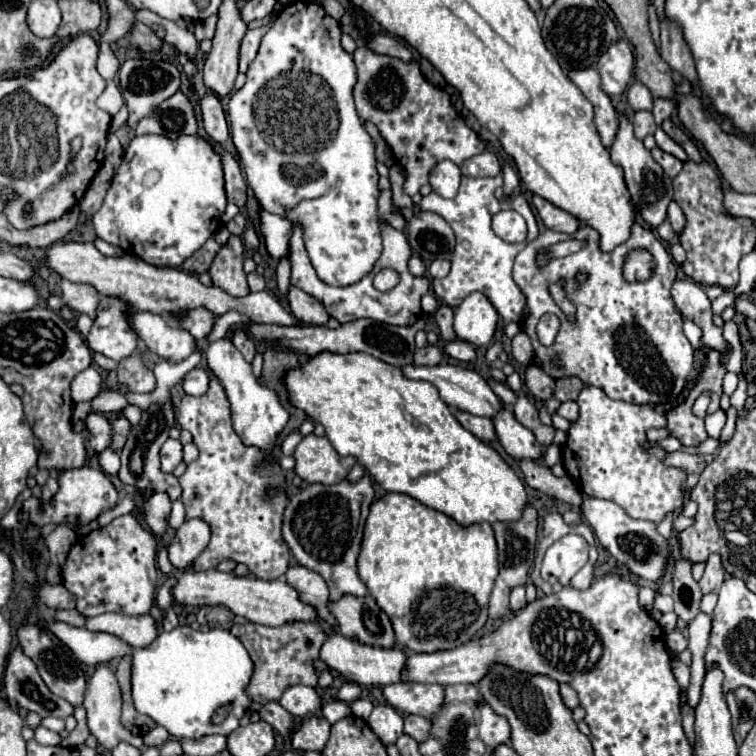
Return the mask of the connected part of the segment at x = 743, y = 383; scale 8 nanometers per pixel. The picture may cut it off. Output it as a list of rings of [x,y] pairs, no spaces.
[[[741,371],[738,374],[739,382],[737,389],[730,396],[730,403],[735,408],[739,409],[739,417],[744,418],[747,413],[742,412],[744,408],[744,404],[747,398],[747,380],[745,379],[745,375]]]

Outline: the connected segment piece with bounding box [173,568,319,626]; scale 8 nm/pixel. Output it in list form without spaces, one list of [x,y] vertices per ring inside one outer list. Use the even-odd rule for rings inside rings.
[[[185,570],[173,588],[173,598],[185,606],[205,606],[205,604],[223,604],[235,616],[243,616],[253,624],[263,626],[283,626],[291,622],[319,622],[315,616],[315,608],[311,604],[303,604],[299,600],[299,592],[291,588],[283,578],[277,580],[259,580],[253,576],[237,578],[233,574],[207,570],[207,572],[193,572]]]

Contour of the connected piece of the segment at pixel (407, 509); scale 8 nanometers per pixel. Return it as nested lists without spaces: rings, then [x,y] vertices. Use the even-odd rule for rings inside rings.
[[[387,492],[369,508],[357,568],[369,594],[389,616],[401,646],[413,652],[451,650],[469,642],[487,622],[487,604],[497,578],[497,544],[487,522],[463,526],[407,494]]]

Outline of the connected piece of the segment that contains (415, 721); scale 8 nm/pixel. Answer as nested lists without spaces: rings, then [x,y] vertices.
[[[405,716],[405,734],[409,734],[411,738],[415,738],[419,744],[425,742],[431,734],[431,722],[423,716]]]

